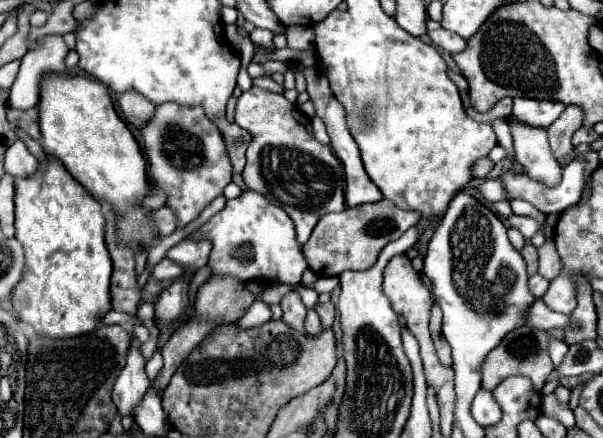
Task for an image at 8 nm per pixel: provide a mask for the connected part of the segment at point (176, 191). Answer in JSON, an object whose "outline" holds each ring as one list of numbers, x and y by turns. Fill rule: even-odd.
{"outline":[[167,102,157,106,153,120,141,134,151,182,167,192,167,204,177,212,179,226,189,224,213,198,223,194,223,188,231,182,233,168,217,126,205,118,201,108,181,108]]}

